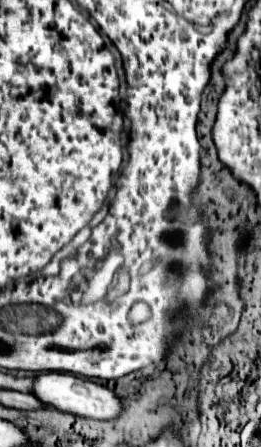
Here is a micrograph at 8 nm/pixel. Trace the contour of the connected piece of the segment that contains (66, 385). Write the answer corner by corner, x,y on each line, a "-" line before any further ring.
40,373
34,379
34,397
38,397
38,401
42,401
46,407
54,407
62,413
70,413
76,417
92,417
92,419
114,419
120,415
122,405
120,399
106,387
88,381
88,379
80,379
68,373

